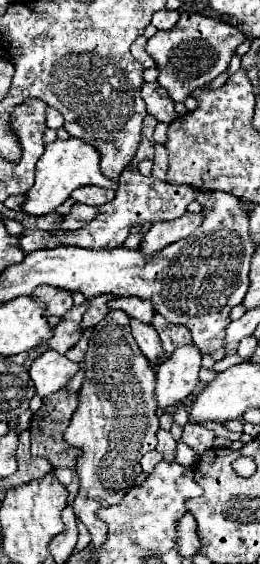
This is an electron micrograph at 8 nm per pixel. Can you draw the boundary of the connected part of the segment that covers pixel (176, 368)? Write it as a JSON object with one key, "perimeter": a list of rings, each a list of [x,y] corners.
{"perimeter":[[[194,344],[178,346],[172,356],[156,368],[156,400],[158,410],[184,400],[198,386],[200,350]]]}

